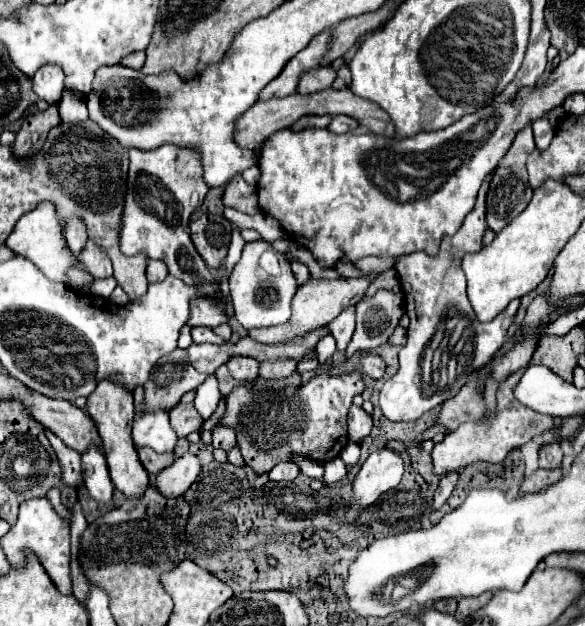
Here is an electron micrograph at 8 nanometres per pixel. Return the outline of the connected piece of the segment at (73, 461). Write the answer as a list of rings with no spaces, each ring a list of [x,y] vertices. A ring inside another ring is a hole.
[[[44,428],[44,433],[48,436],[58,460],[60,460],[60,468],[62,468],[62,482],[76,488],[82,482],[82,456],[76,450],[70,450],[62,444],[60,438],[56,438],[54,434],[47,428]]]

